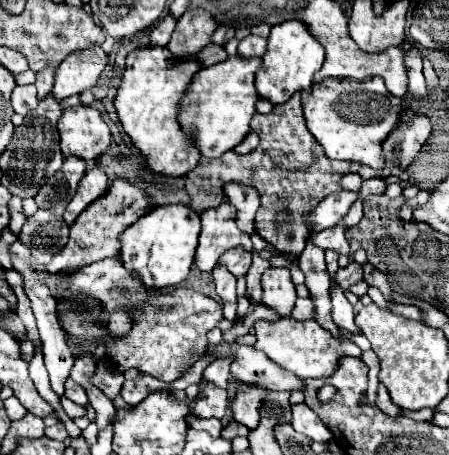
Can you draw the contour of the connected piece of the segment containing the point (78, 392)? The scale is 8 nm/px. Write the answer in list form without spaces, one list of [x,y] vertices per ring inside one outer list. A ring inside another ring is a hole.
[[[68,378],[68,382],[66,382],[66,398],[68,398],[68,400],[72,400],[72,402],[76,402],[76,404],[88,406],[86,390],[84,390],[80,384],[76,384],[74,380],[70,380],[70,378]]]

